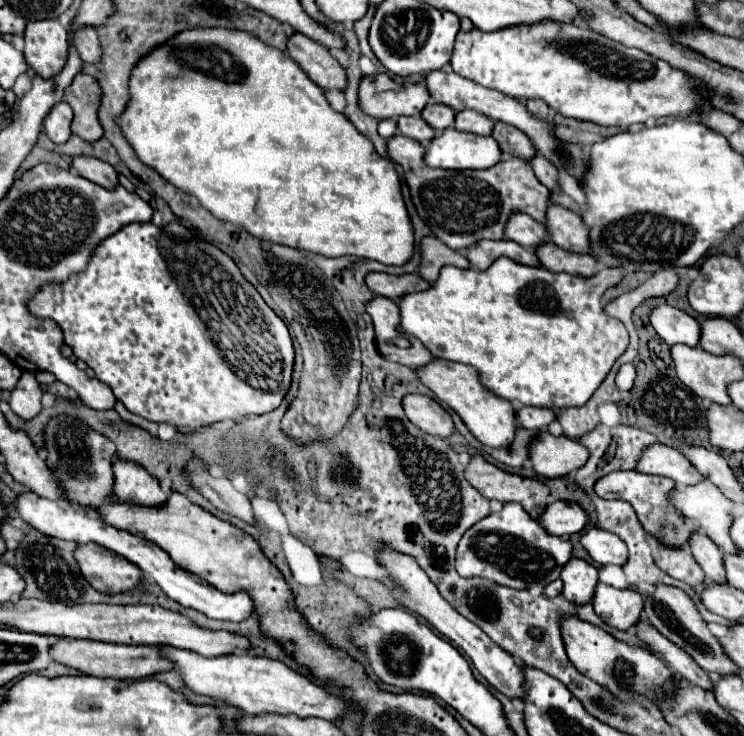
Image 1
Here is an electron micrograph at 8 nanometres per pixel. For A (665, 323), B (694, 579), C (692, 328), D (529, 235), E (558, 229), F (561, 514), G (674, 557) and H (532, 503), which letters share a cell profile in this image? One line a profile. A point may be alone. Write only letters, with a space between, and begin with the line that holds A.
A C
B G
D
E
F
H

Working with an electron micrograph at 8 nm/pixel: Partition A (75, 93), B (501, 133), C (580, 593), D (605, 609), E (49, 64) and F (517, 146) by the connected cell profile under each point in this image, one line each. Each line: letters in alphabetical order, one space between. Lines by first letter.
A
B F
C
D
E

